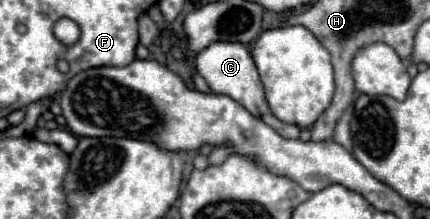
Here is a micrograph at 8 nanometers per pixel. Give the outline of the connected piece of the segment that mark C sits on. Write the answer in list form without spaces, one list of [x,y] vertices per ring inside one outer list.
[[[214,42],[212,46],[208,46],[208,50],[204,50],[204,54],[200,54],[200,58],[196,58],[196,70],[208,82],[212,92],[228,94],[230,98],[240,102],[252,116],[264,116],[270,112],[262,82],[246,46],[236,46],[236,42]]]

